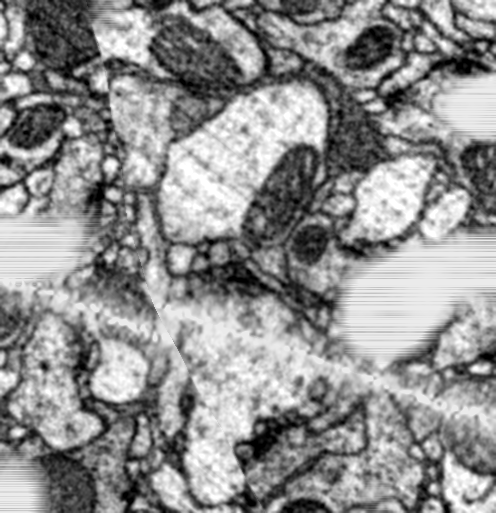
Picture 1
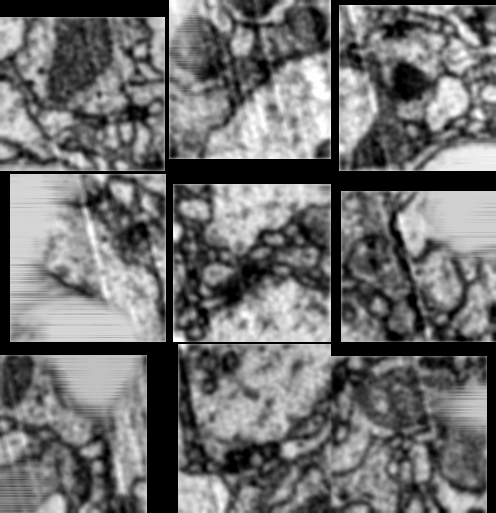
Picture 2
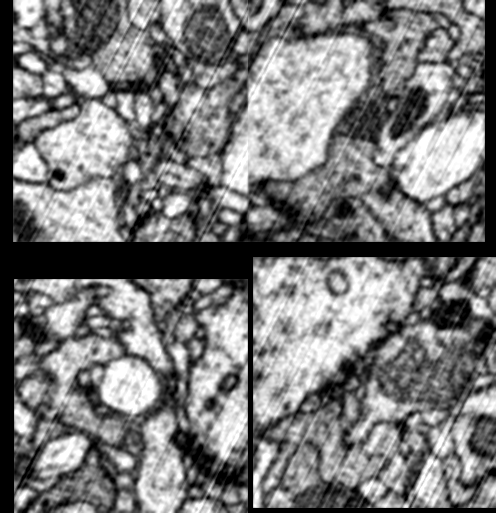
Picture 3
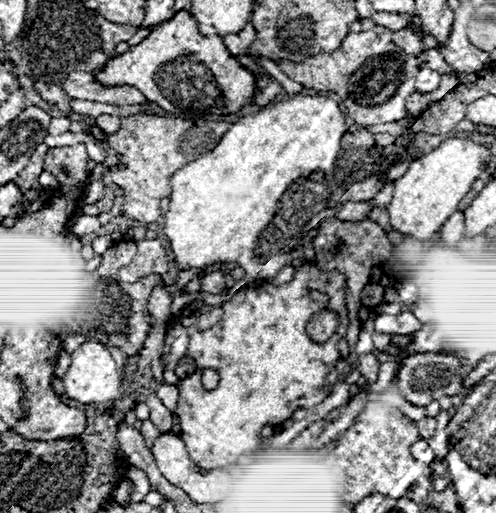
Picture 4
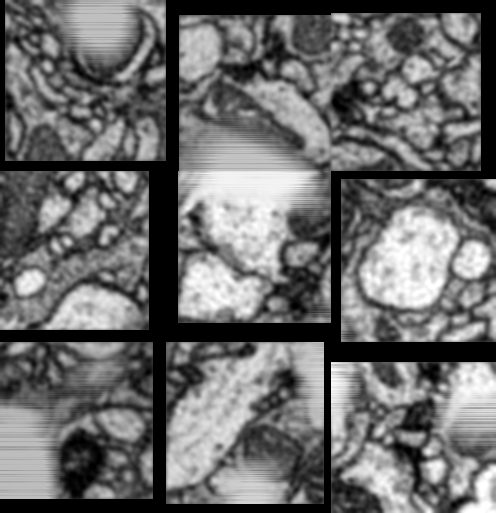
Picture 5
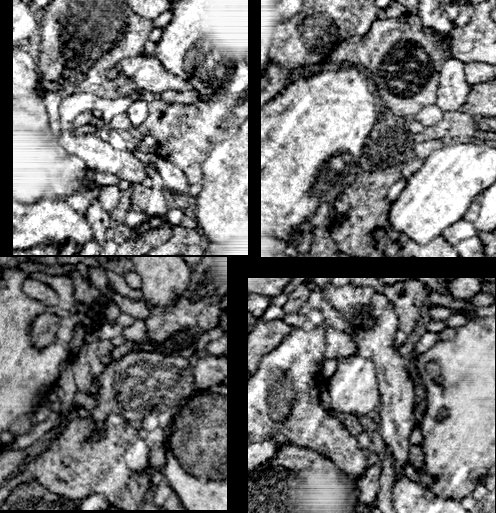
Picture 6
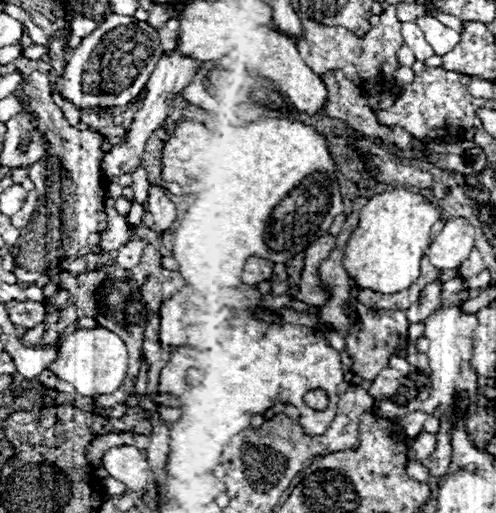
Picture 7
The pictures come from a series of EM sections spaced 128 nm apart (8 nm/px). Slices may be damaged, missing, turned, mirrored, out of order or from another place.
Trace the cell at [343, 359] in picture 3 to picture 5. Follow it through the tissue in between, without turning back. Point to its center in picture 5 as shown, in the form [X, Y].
[207, 419]

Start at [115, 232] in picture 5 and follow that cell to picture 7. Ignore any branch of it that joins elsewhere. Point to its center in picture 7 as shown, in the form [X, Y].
[130, 254]

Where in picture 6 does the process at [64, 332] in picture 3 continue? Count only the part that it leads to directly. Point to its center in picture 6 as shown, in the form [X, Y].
[265, 338]

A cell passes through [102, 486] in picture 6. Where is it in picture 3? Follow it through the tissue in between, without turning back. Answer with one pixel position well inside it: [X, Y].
[380, 457]

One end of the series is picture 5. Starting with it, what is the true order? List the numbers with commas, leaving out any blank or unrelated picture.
5, 7, 1, 4, 6, 2, 3

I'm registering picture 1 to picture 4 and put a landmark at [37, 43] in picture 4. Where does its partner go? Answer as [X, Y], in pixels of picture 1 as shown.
[46, 43]

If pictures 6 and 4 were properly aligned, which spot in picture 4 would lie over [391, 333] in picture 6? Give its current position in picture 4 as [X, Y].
[131, 325]

